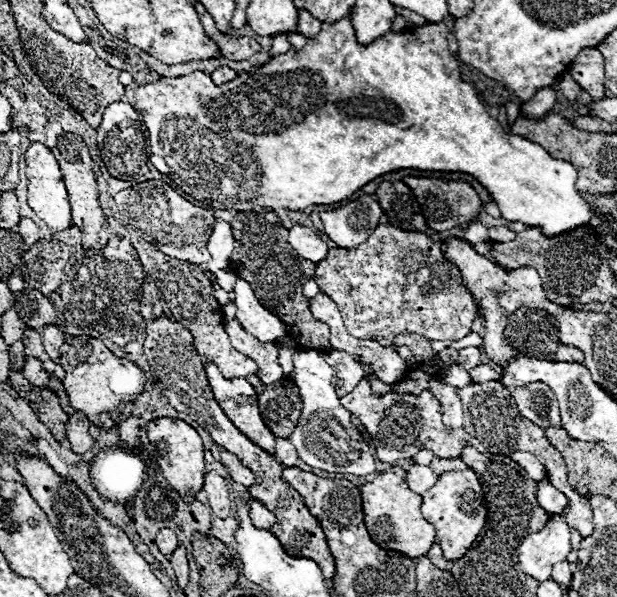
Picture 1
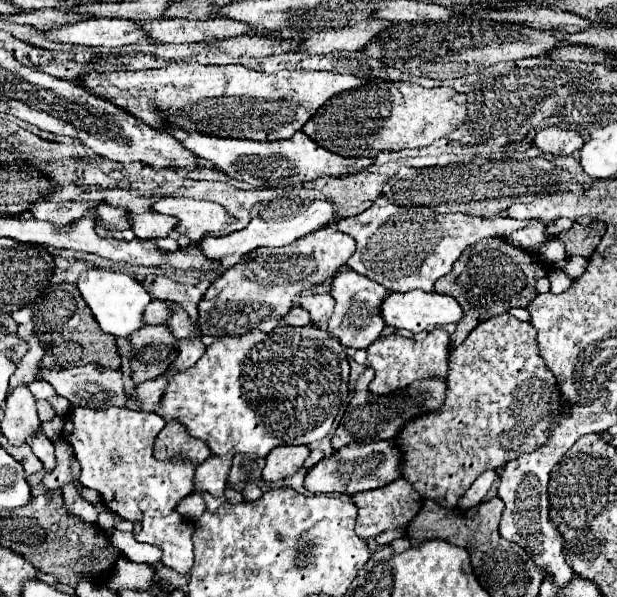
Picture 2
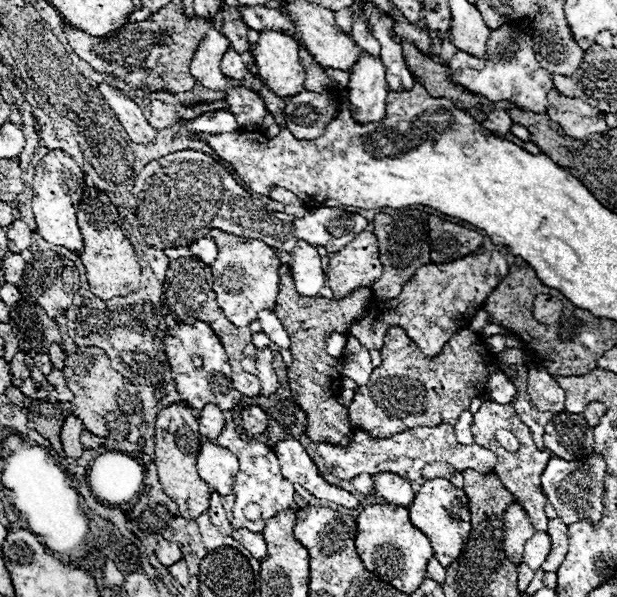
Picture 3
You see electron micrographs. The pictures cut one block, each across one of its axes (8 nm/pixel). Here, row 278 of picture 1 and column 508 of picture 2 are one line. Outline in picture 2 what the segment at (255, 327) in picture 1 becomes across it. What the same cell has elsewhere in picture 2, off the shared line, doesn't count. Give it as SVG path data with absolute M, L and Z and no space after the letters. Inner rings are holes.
M540 220L540 228L524 228L524 230L518 230L518 232L512 233L512 236L508 238L508 244L514 244L516 248L522 248L526 252L538 254L538 250L546 242L544 228L546 228L546 222Z

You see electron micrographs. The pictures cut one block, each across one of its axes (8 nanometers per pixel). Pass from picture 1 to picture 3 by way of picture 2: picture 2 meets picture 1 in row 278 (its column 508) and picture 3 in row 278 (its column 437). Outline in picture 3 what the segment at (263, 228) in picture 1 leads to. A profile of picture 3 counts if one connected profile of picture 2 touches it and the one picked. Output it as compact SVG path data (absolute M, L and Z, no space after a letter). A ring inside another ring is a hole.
M282 266L282 286L280 300L276 302L276 316L284 324L292 340L292 366L288 368L290 390L294 400L300 404L304 414L308 416L306 436L310 442L328 442L336 446L348 446L352 428L348 424L348 410L338 402L338 392L342 390L342 376L336 372L336 358L326 352L326 342L330 334L348 334L348 328L354 320L362 320L372 292L370 288L360 288L346 296L344 300L328 300L328 298L306 298L300 296L294 288L294 280L290 278L290 270Z

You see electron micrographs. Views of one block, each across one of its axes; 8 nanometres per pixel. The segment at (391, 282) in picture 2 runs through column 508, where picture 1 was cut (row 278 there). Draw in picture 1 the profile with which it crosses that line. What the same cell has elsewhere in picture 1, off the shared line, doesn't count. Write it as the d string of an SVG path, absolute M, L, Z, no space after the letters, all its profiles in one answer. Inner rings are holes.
M222 270L222 272L218 274L218 284L220 284L220 288L224 288L226 292L230 292L230 290L234 288L234 280L236 280L236 274L234 274L232 270Z

